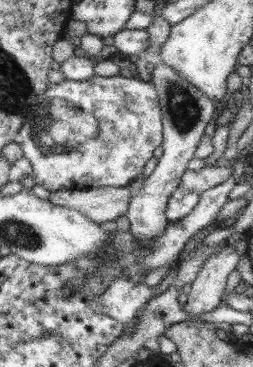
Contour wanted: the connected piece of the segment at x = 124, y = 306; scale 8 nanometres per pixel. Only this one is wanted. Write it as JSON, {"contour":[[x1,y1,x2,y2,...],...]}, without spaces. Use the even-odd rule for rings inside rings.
{"contour":[[123,276,112,279,105,291,101,293,101,297,97,299,99,312,117,323,125,325,154,295,156,289,158,289,158,285,147,287,142,281,132,282]]}

